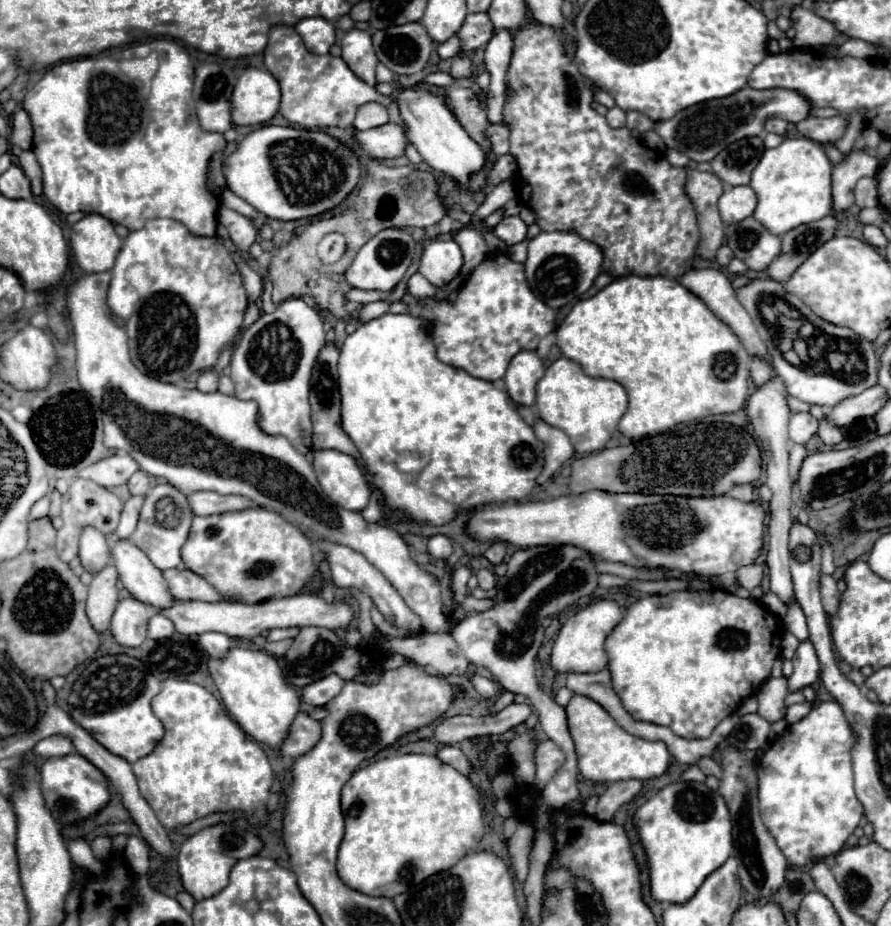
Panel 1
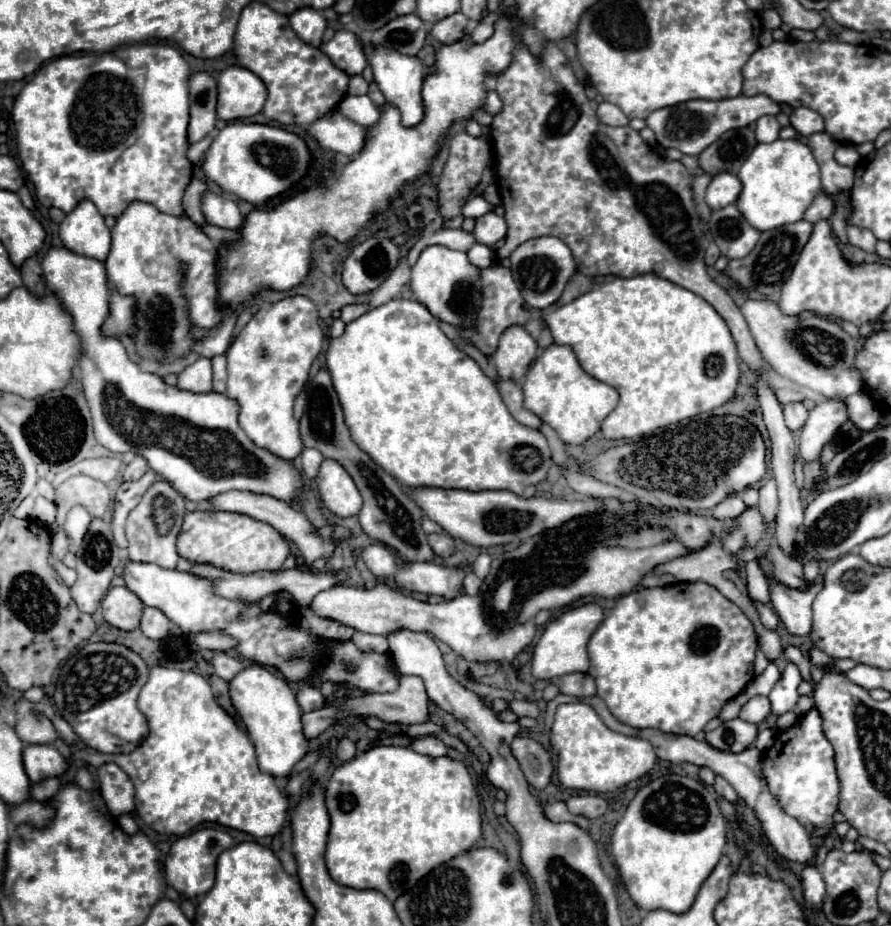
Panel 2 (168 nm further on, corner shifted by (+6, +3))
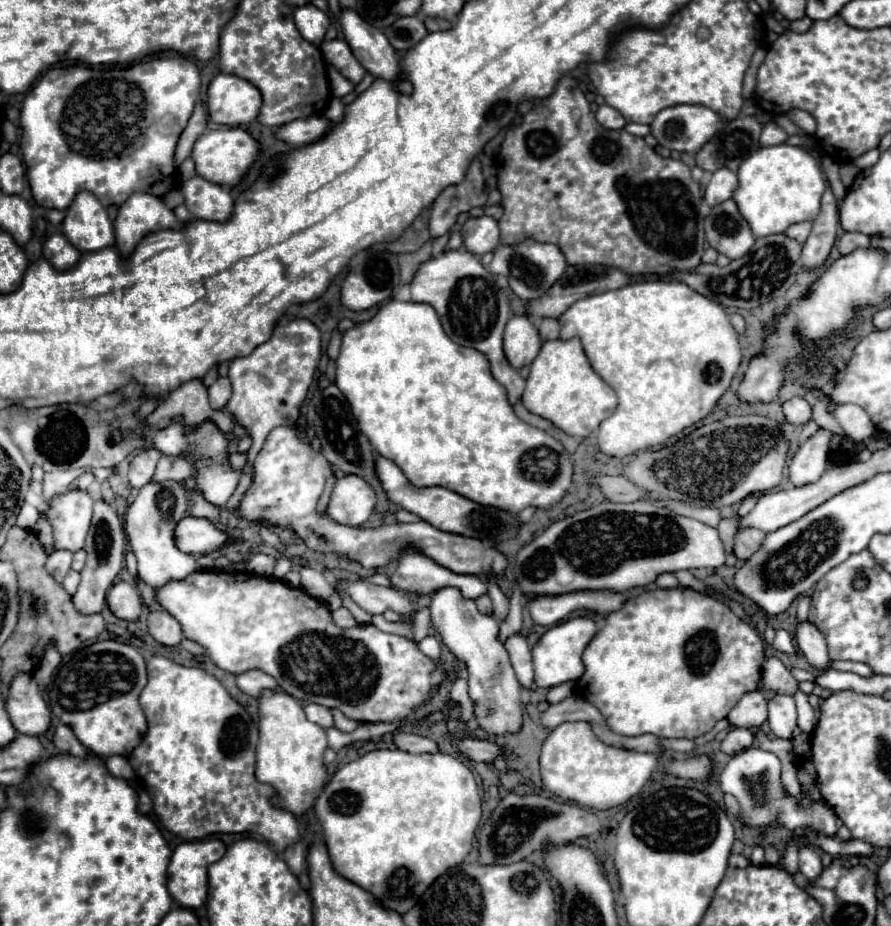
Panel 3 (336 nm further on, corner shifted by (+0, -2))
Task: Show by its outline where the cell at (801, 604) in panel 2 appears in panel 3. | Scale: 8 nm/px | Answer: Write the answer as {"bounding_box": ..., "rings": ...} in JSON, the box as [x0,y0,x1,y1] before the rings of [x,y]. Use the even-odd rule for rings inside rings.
{"bounding_box":[794,623,832,671],"rings":[[[798,623],[794,637],[796,637],[796,645],[800,653],[806,657],[810,667],[818,671],[830,669],[832,659],[828,657],[824,635],[812,623]]]}

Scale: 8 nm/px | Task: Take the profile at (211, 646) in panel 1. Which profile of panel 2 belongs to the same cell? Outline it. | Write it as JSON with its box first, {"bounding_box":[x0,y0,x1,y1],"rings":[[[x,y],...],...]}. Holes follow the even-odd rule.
{"bounding_box":[212,650,242,680],"rings":[[[214,650],[212,652],[212,666],[220,678],[230,680],[242,668],[242,662],[238,662],[236,658],[232,658],[230,654],[226,654],[222,650]]]}

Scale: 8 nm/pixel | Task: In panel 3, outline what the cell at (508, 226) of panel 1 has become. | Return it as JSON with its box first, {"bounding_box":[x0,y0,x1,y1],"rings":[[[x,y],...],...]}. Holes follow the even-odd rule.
{"bounding_box":[460,215,500,255],"rings":[[[488,215],[470,217],[462,225],[460,233],[462,233],[462,239],[464,239],[464,247],[470,253],[476,253],[476,255],[484,255],[488,251],[494,251],[500,245],[498,223]]]}

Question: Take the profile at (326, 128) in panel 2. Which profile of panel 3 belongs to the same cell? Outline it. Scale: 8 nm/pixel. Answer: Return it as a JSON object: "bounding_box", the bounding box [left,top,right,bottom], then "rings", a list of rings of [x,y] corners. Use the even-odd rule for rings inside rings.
{"bounding_box":[276,117,330,147],"rings":[[[308,117],[308,119],[300,119],[300,121],[290,121],[288,125],[282,125],[280,129],[276,129],[276,139],[294,145],[294,147],[302,147],[308,145],[316,139],[320,139],[330,127],[330,121],[324,117]]]}

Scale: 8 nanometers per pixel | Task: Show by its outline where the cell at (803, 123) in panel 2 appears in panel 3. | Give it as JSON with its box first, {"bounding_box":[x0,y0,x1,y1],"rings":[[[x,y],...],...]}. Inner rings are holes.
{"bounding_box":[788,109,816,135],"rings":[[[792,109],[792,111],[788,111],[788,117],[794,121],[794,125],[798,125],[804,133],[808,133],[808,135],[814,135],[814,131],[816,131],[816,121],[814,121],[814,117],[810,115],[810,113],[804,113],[804,111],[800,111],[800,109]]]}

